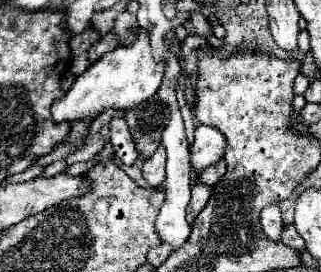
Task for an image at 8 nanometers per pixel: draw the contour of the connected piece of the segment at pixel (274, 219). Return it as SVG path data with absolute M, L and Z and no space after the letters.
M269 205L261 211L261 225L263 225L263 233L273 239L279 241L281 239L281 231L283 231L283 219L281 219L281 209L277 205Z

